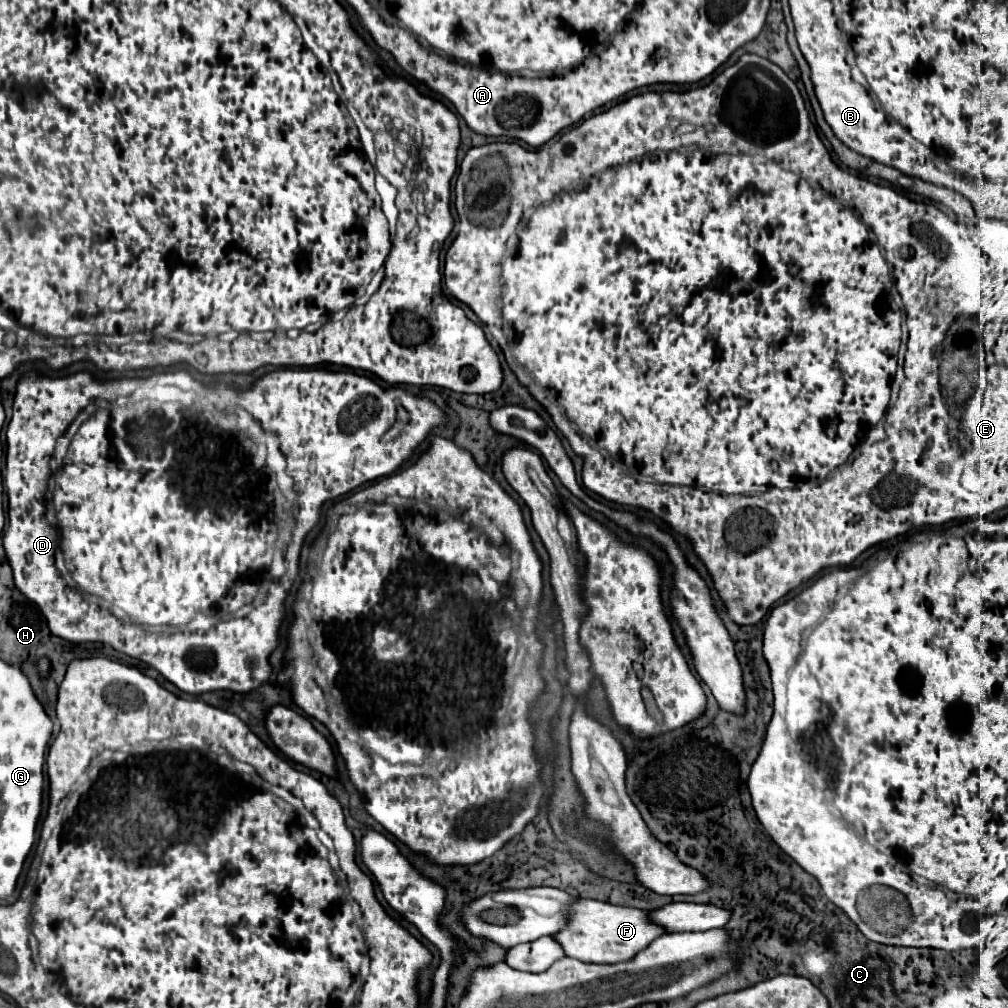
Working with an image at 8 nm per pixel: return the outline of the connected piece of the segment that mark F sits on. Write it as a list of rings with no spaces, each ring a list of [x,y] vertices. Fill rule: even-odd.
[[[580,900],[570,914],[570,922],[566,930],[560,930],[554,938],[566,950],[566,956],[594,962],[594,964],[618,964],[634,958],[642,952],[652,940],[666,934],[664,926],[658,926],[650,920],[648,910],[630,908],[630,906],[616,906],[610,902],[600,900]]]

